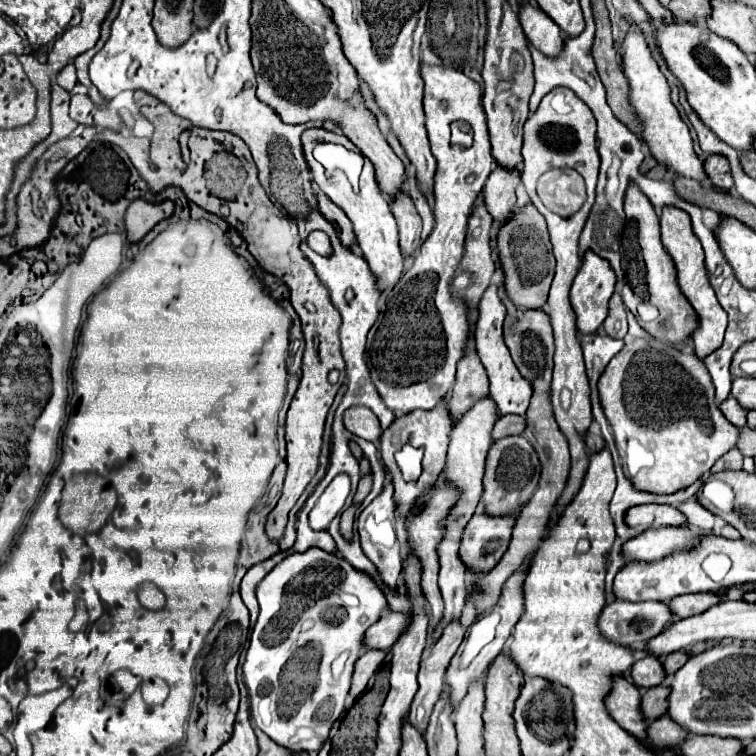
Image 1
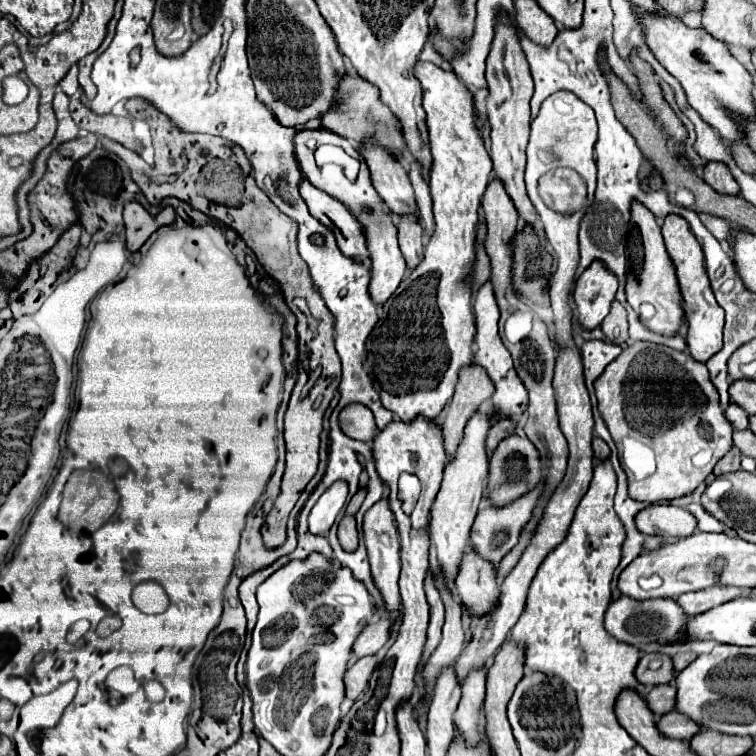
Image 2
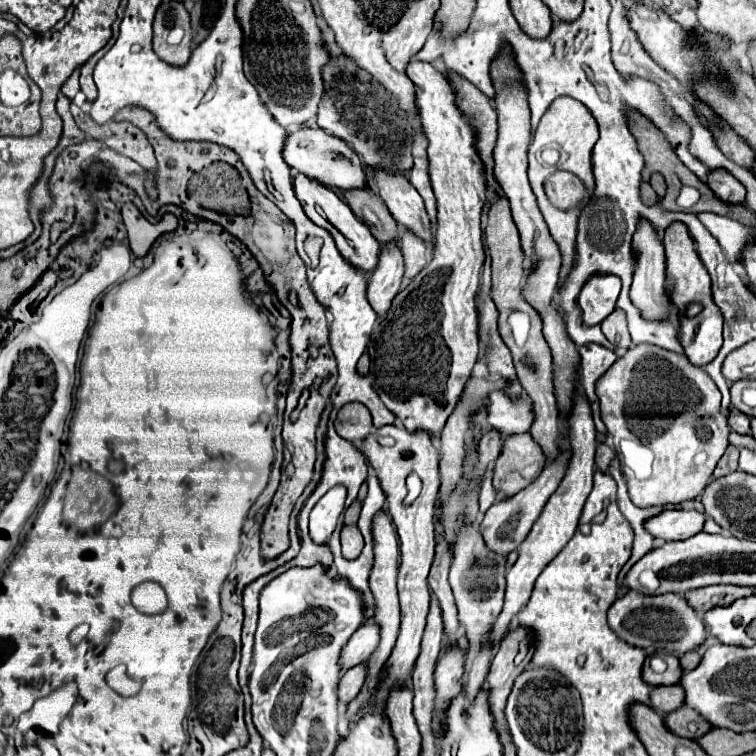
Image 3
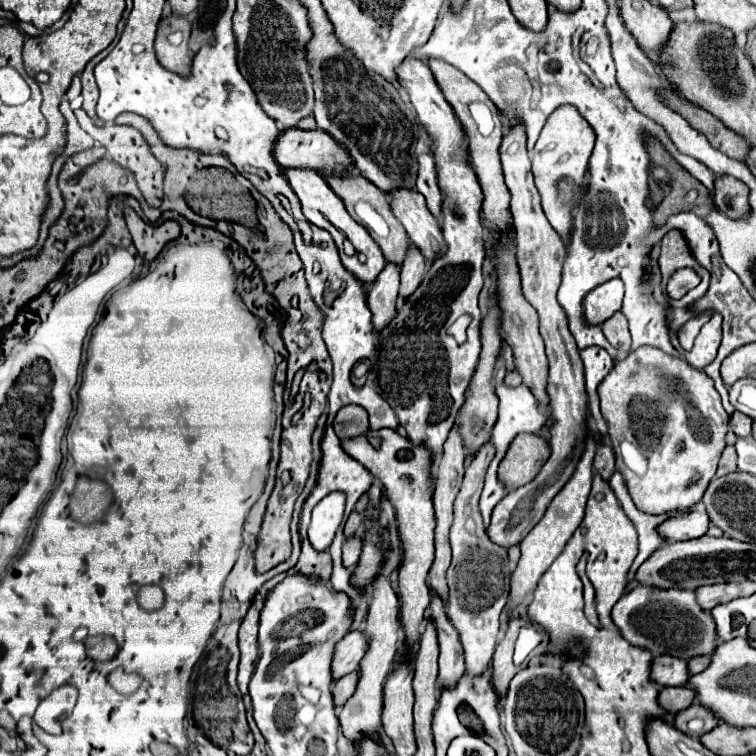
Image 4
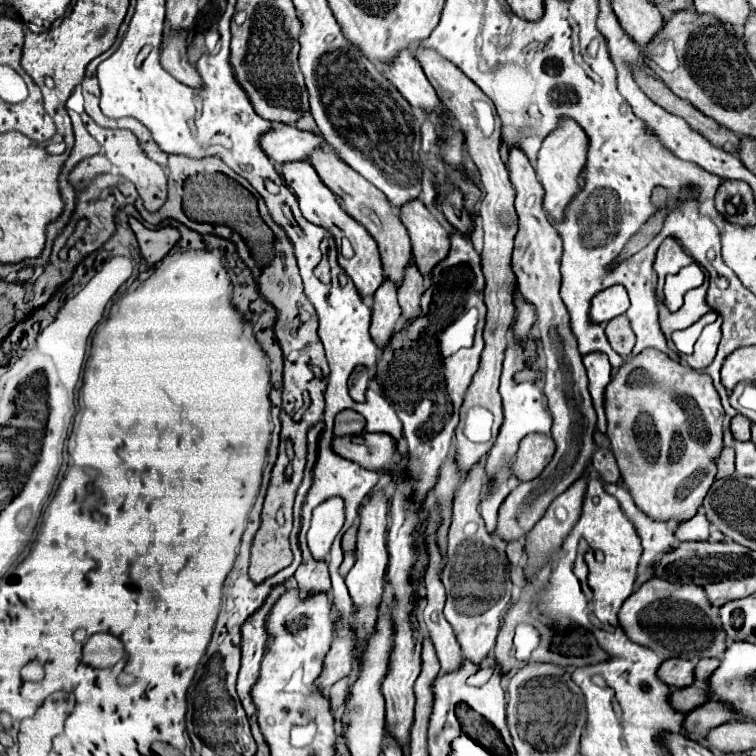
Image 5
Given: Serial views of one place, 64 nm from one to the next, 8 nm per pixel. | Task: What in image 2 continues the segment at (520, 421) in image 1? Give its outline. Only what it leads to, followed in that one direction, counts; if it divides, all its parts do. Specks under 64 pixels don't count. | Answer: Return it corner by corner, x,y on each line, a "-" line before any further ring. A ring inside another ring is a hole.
504,418
504,420
498,420
496,424
492,424
492,428
490,428
490,432
488,432
488,440
486,440
486,448
488,448
488,454
492,454
494,452
494,448
496,448
496,444
504,438
504,436
510,436
510,434
514,434
516,432
516,428
518,428
518,420
508,420
508,418

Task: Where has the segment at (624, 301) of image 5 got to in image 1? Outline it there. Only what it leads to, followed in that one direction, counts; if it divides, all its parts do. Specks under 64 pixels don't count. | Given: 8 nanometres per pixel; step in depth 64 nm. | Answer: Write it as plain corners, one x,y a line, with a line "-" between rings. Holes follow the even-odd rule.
586,250
582,256
580,270
578,270
578,274
572,282
572,290
570,290
570,304
576,312
576,328
580,334
594,334
602,326
602,322
608,316
608,300
614,292
614,284
616,284
616,274
610,268
610,262
602,260
592,250

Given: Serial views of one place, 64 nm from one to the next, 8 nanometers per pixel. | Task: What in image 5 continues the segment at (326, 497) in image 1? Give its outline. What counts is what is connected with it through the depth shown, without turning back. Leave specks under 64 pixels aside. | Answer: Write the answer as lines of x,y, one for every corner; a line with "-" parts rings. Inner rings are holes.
332,496
324,500
312,514
312,524
308,530
308,548
316,560
324,560
330,546
344,524
344,500

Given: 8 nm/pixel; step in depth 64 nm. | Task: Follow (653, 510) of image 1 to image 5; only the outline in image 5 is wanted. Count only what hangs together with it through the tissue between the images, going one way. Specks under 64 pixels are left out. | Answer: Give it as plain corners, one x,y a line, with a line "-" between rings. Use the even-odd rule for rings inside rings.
698,512
694,518
680,522
674,534
676,534
676,540
708,540
710,536
708,528
710,528
708,518
704,516
704,512

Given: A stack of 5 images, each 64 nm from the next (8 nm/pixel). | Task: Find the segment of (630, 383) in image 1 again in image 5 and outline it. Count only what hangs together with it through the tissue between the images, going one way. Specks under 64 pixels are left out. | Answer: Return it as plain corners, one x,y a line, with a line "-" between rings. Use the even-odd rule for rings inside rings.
646,348
638,356
626,360
606,386
604,412
608,418
608,438
616,456
622,482
634,498
634,504
652,520
688,520
700,508
708,488
716,476
716,458
722,452
724,434
724,408
720,396
712,386
712,378
704,372
690,368
668,358
664,352
-
624,450
630,450
634,462
624,458

